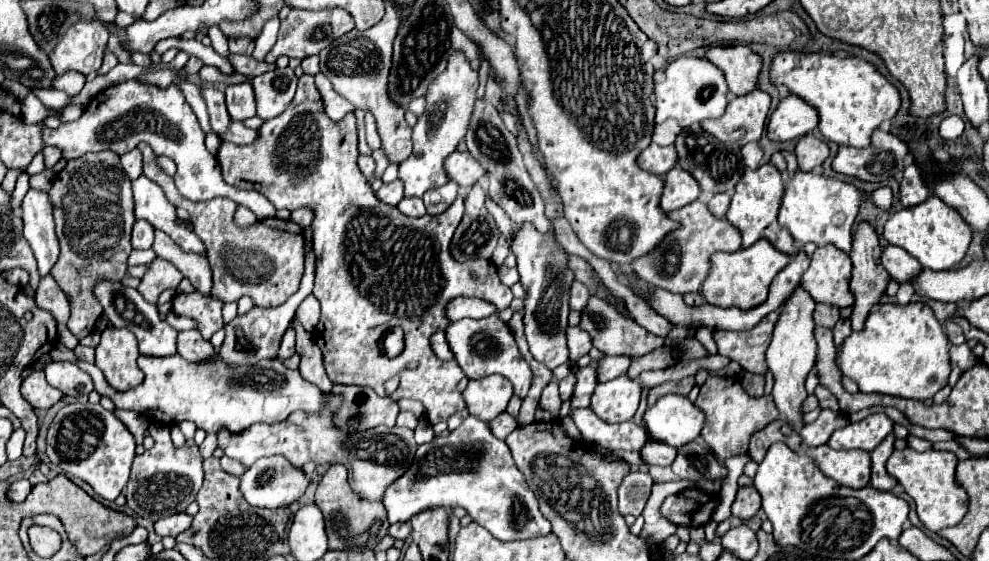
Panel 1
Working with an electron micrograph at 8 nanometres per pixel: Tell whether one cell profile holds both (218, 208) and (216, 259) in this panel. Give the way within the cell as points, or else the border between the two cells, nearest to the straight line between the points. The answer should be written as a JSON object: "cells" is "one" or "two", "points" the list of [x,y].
{"cells":"one","points":[[215,234]]}

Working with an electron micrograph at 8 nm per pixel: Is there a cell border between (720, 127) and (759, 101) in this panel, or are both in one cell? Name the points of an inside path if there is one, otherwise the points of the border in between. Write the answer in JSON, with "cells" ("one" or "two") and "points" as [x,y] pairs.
{"cells":"one","points":[[740,116]]}

